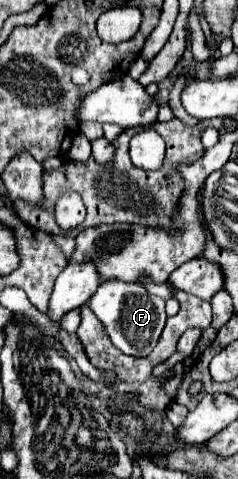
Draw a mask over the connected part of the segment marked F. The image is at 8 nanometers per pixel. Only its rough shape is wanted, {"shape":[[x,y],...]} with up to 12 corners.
{"shape":[[101,283],[87,303],[113,345],[149,355],[165,299],[141,283]]}

